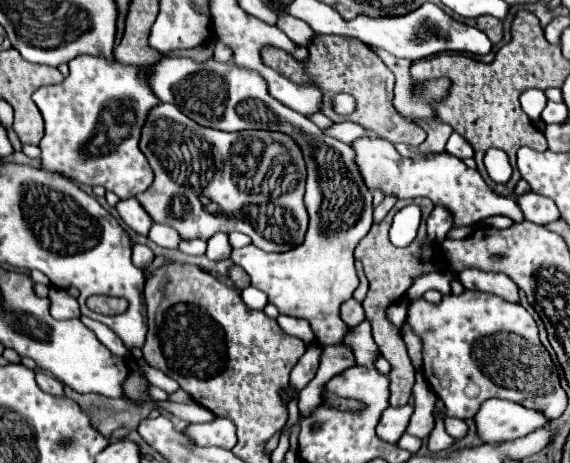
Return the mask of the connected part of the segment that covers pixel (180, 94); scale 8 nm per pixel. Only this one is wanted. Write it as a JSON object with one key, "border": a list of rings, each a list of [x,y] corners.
{"border":[[[168,57],[150,69],[150,87],[158,99],[162,99],[164,103],[176,105],[180,111],[184,111],[184,115],[188,115],[190,119],[194,119],[196,123],[200,123],[204,127],[212,127],[212,129],[220,129],[220,131],[244,131],[244,129],[280,131],[280,133],[286,133],[288,137],[292,137],[296,141],[296,145],[302,149],[302,155],[306,161],[306,171],[308,171],[304,203],[306,203],[306,209],[310,215],[310,227],[306,233],[306,241],[288,253],[264,253],[258,247],[248,245],[242,249],[234,249],[232,261],[236,265],[240,265],[250,275],[252,285],[256,289],[264,291],[268,295],[268,301],[272,305],[276,305],[282,315],[308,319],[320,345],[340,343],[346,333],[346,325],[340,319],[340,305],[344,301],[348,301],[352,297],[354,289],[358,287],[358,277],[356,277],[356,269],[354,269],[354,247],[370,231],[372,211],[374,211],[372,193],[366,187],[366,183],[360,175],[360,169],[354,161],[354,149],[350,145],[344,145],[344,143],[324,135],[324,131],[320,127],[316,127],[308,117],[292,111],[290,107],[286,107],[284,103],[274,99],[268,93],[268,85],[266,85],[264,77],[258,71],[238,67],[232,61],[220,63],[210,57],[202,63],[198,63],[188,57]]]}

